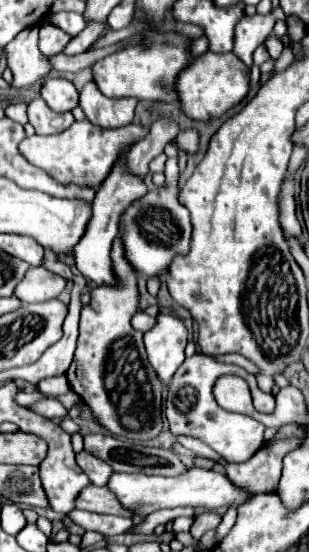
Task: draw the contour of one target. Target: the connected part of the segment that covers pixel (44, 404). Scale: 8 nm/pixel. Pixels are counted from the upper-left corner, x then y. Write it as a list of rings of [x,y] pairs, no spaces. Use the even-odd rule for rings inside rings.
[[[40,399],[34,405],[30,405],[30,411],[38,413],[42,417],[48,417],[48,419],[62,419],[68,413],[56,399]]]

